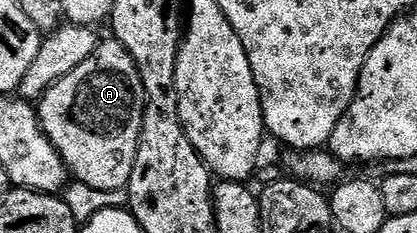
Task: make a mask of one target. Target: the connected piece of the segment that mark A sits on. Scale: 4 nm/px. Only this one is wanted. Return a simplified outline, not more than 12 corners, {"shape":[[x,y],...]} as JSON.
{"shape":[[116,39],[36,104],[70,176],[128,188],[145,90]]}

